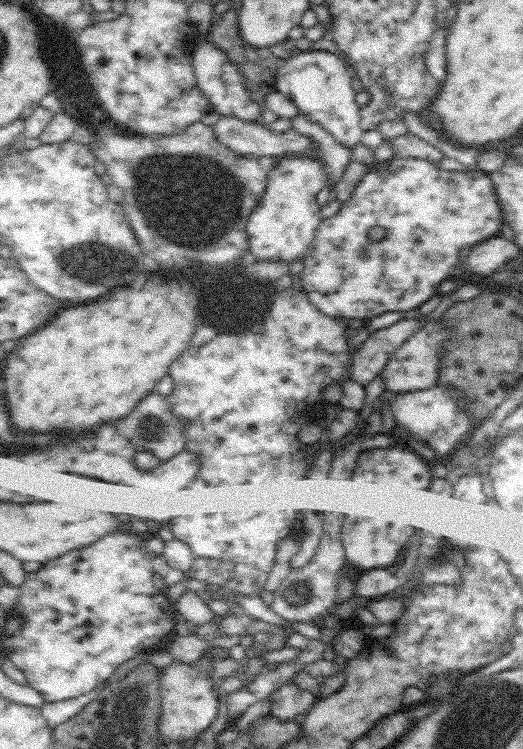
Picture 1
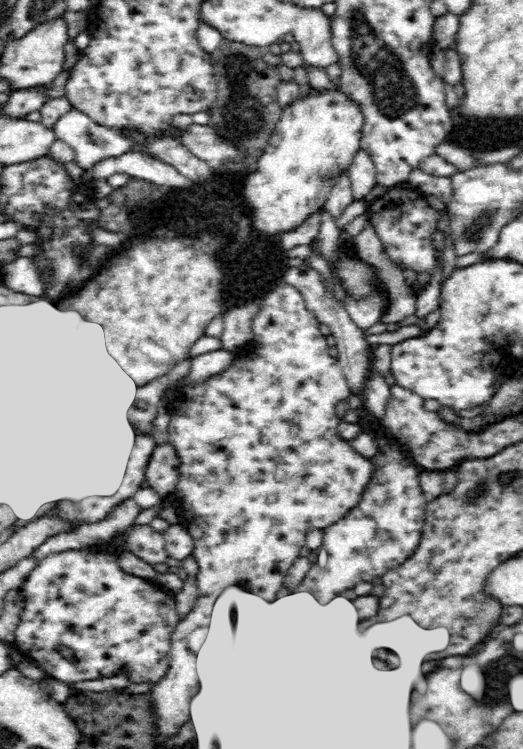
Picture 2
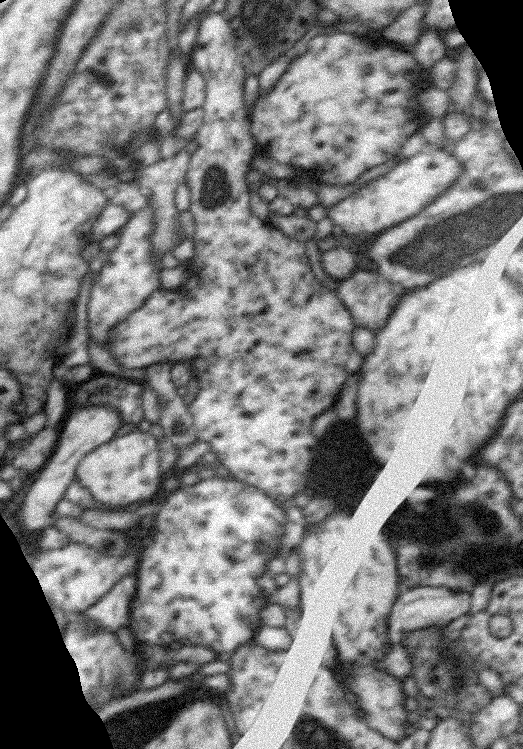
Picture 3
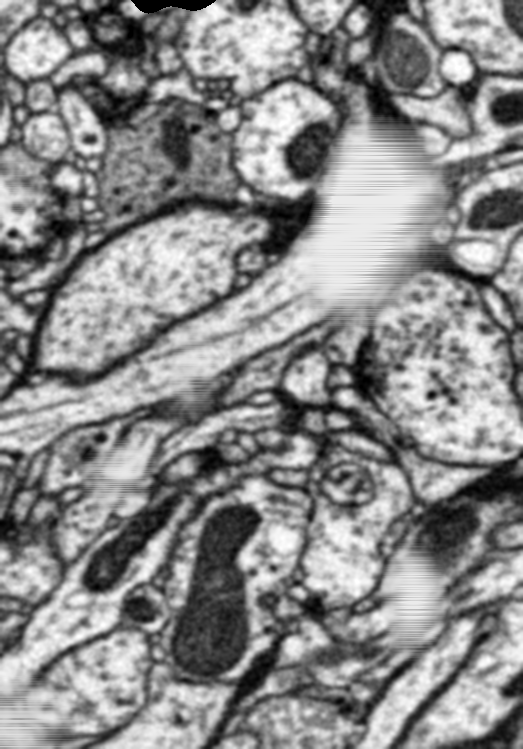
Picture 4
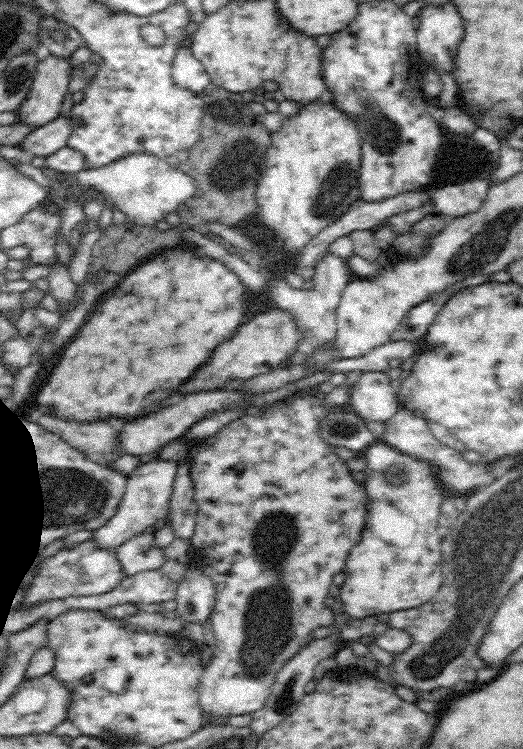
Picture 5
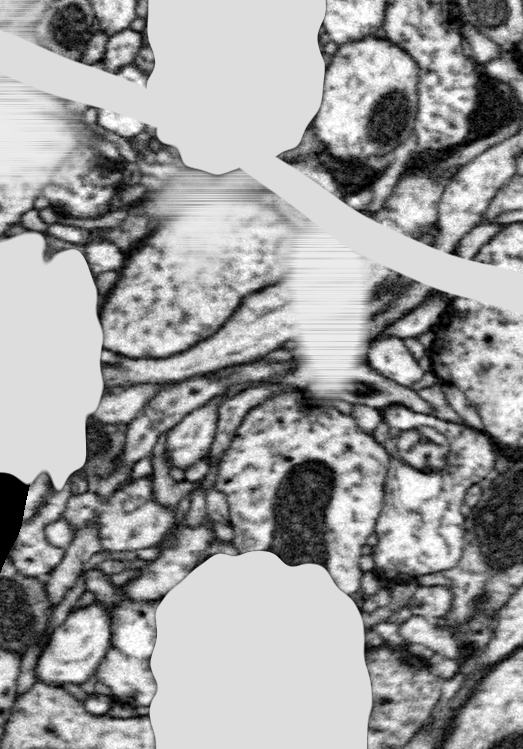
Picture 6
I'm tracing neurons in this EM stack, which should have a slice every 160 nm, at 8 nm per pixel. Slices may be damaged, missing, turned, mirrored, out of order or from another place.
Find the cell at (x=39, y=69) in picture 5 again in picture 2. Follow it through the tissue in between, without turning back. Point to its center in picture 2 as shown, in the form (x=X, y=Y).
(x=36, y=60)

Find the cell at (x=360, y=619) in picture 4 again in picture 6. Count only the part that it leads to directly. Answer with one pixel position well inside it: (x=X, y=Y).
(x=429, y=601)

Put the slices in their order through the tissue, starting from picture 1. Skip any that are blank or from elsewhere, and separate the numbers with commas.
1, 3, 2, 5, 6, 4

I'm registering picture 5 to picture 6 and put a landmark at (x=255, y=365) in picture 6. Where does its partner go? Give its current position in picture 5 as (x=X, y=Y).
(x=222, y=405)

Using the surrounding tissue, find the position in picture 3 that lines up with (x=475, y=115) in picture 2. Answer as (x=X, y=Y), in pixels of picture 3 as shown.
(x=198, y=722)

